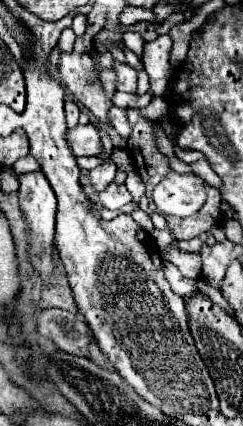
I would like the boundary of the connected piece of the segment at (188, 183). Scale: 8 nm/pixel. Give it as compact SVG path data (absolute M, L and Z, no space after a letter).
M167 174L153 190L153 202L161 214L191 216L205 202L203 180L195 174Z

